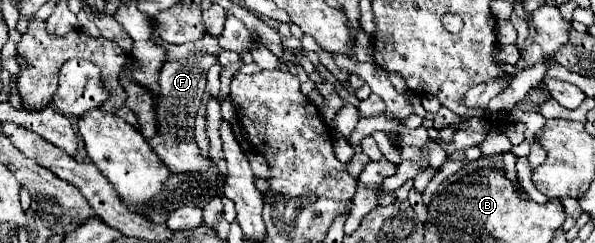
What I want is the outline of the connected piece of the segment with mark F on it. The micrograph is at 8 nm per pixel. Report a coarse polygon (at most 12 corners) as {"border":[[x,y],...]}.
{"border":[[212,55],[160,71],[158,131],[148,139],[174,173],[202,173],[194,121]]}

